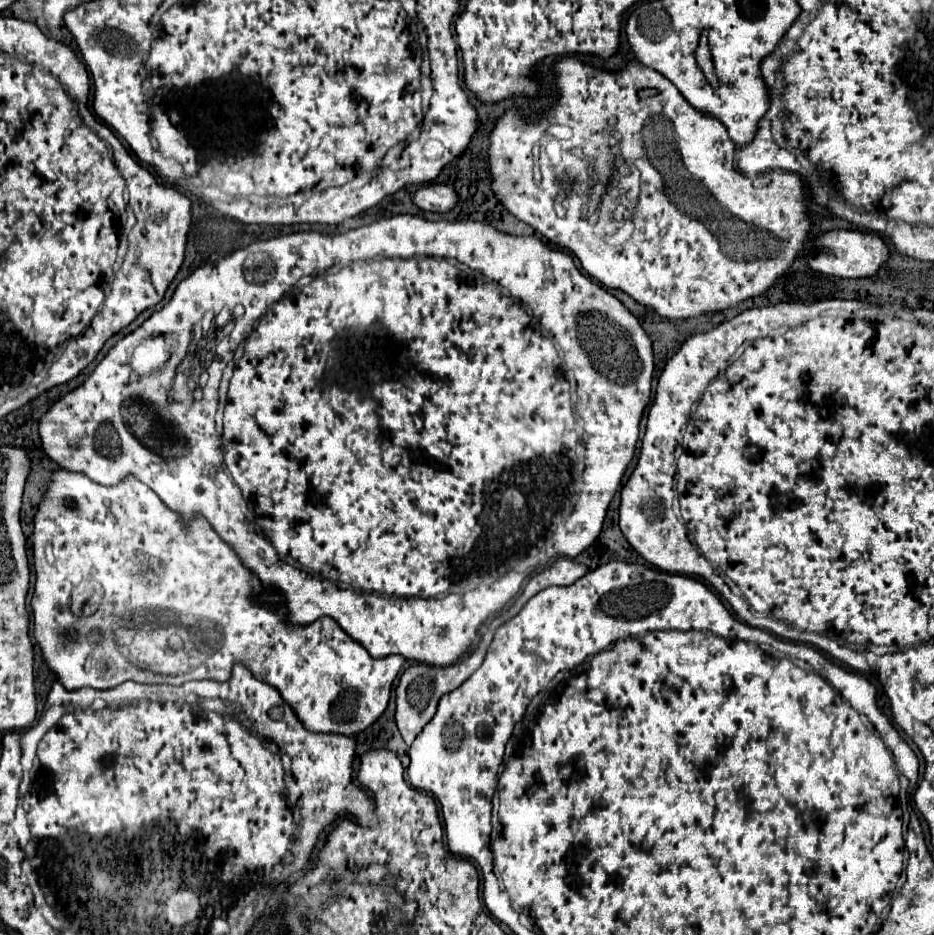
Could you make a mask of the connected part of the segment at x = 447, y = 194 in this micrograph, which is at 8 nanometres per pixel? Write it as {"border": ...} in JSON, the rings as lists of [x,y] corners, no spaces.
{"border":[[[429,184],[415,192],[415,204],[431,212],[449,212],[455,208],[459,196],[451,184]]]}

